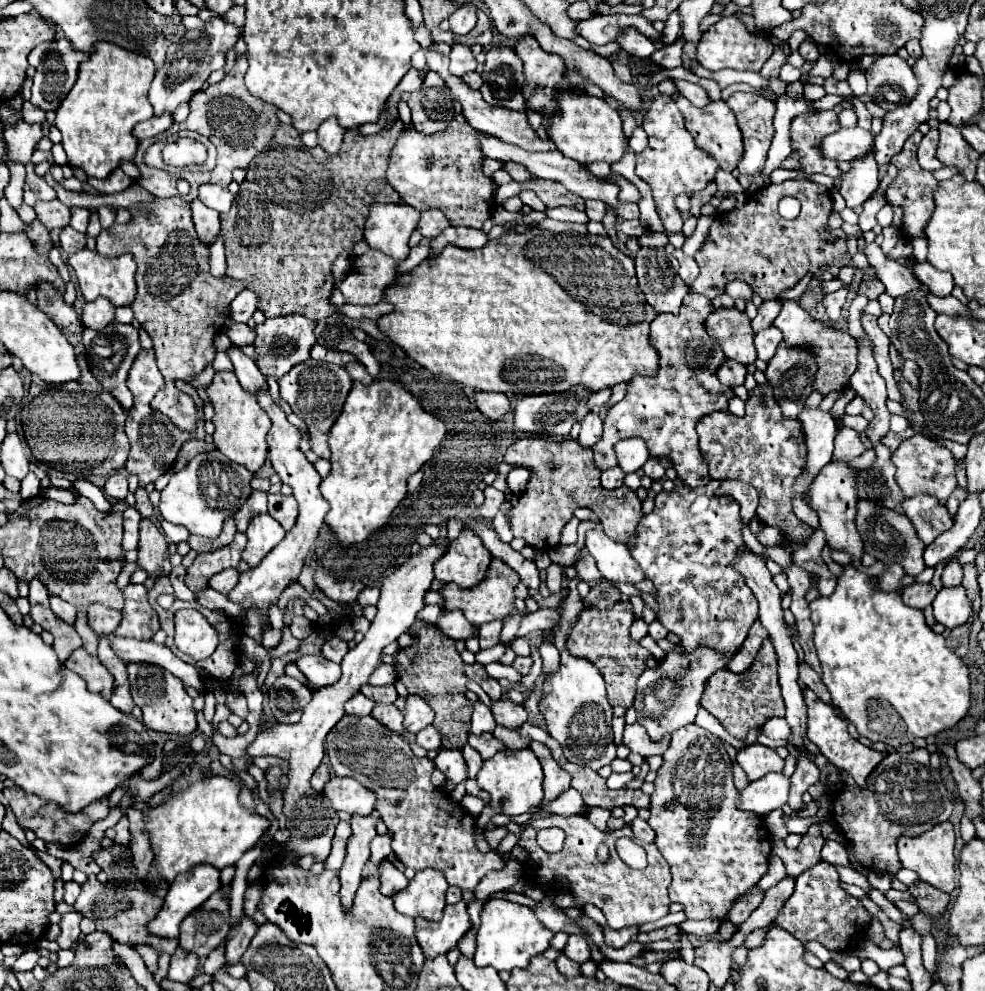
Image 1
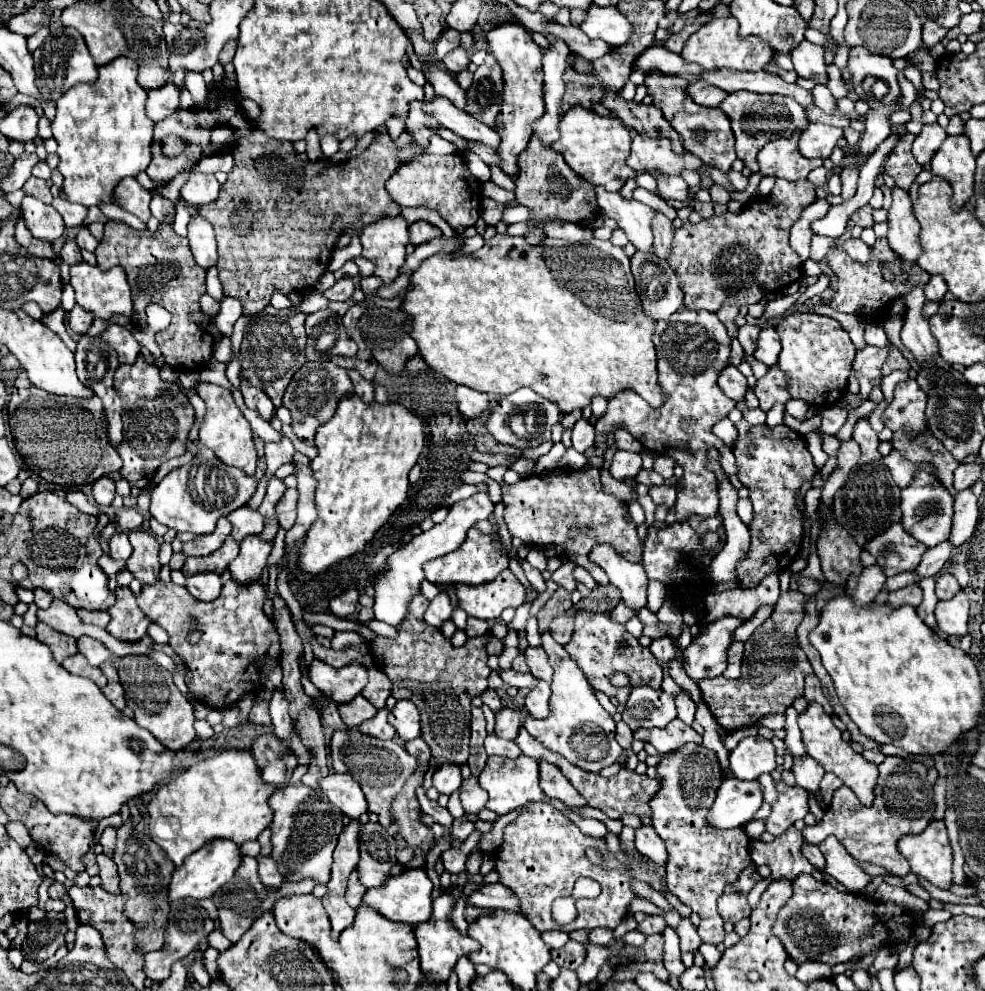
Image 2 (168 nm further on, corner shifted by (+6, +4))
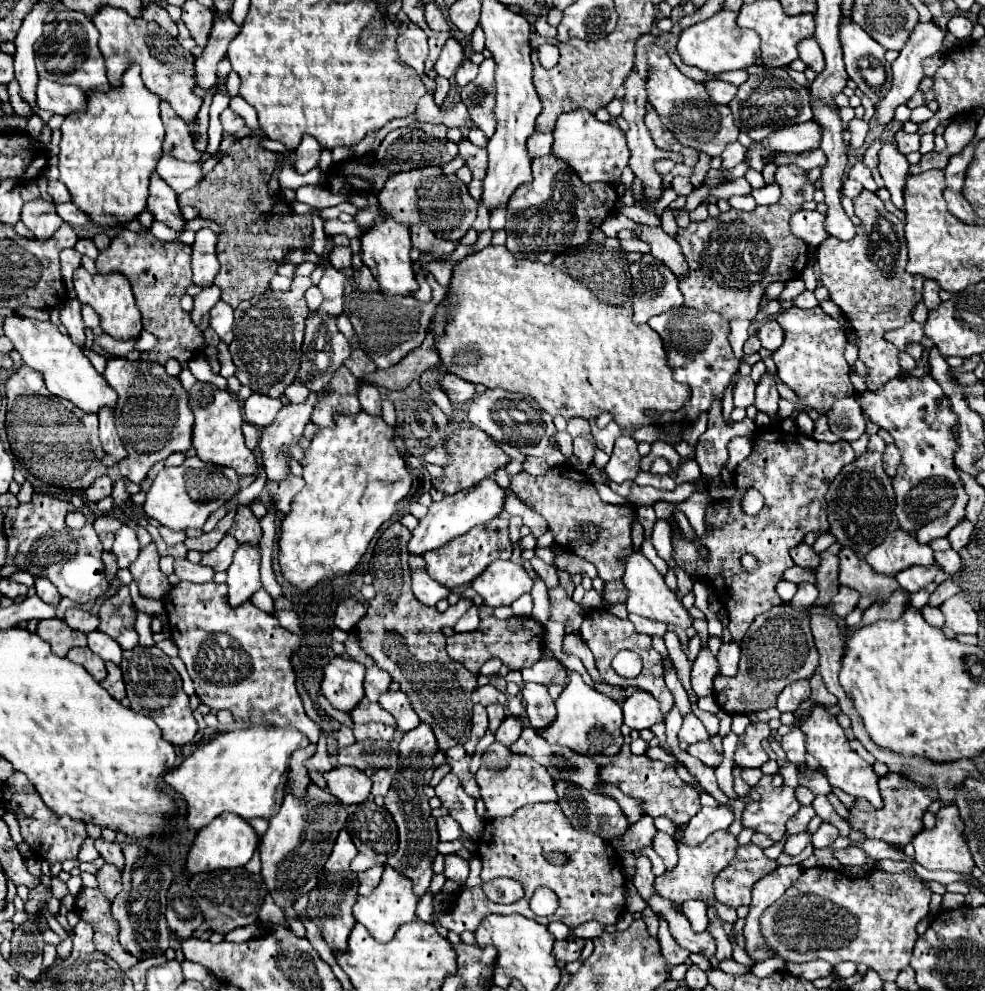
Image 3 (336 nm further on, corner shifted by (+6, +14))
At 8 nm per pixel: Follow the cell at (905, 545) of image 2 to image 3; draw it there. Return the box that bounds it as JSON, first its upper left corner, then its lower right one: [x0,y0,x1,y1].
[866,530,934,576]

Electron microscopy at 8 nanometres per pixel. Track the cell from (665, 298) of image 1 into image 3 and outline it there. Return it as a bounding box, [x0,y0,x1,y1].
[630,254,684,326]

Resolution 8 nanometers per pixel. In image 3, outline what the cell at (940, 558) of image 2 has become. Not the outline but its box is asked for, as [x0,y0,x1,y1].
[896,566,938,594]

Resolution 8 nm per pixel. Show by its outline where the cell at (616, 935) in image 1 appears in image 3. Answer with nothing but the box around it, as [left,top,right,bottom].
[572,922,604,940]

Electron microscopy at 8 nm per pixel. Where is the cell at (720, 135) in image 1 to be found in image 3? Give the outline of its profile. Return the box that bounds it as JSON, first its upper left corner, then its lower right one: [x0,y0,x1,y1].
[646,44,740,156]

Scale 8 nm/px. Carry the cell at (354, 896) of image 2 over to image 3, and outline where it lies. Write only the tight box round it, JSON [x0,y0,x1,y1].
[358,864,386,896]

